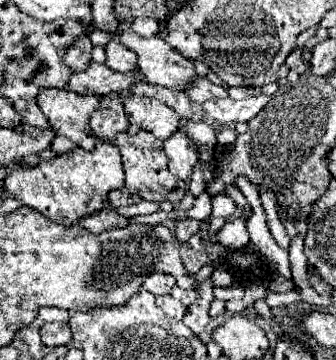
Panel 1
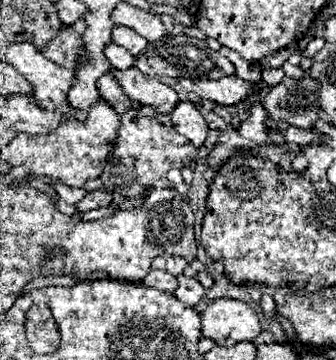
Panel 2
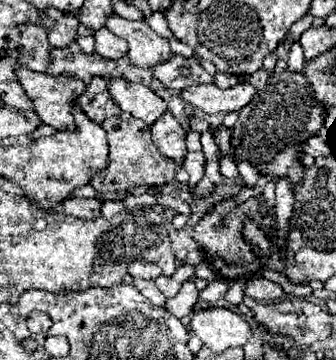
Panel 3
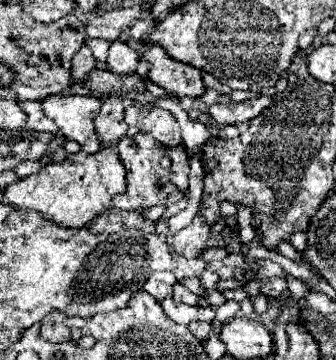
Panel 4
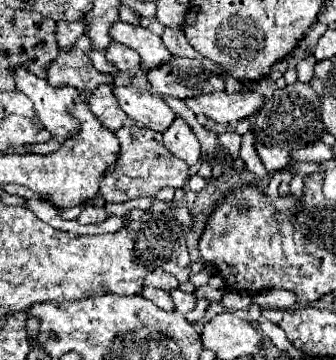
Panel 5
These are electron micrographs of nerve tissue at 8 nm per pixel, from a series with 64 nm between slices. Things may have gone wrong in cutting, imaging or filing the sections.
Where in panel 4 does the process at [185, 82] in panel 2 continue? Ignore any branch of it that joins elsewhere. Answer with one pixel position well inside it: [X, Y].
[232, 113]

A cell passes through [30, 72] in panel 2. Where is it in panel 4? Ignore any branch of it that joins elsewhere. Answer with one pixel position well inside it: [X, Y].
[75, 114]

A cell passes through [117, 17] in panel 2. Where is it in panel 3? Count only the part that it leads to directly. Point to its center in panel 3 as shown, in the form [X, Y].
[146, 49]

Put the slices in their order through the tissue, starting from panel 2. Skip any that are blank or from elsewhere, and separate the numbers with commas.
2, 5, 3, 1, 4

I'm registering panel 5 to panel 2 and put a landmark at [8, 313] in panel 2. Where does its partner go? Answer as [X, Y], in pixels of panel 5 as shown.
[3, 329]

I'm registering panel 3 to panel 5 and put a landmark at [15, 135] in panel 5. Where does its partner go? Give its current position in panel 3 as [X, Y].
[3, 121]

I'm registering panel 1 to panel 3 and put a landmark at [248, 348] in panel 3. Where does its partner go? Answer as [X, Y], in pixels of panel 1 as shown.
[264, 357]

